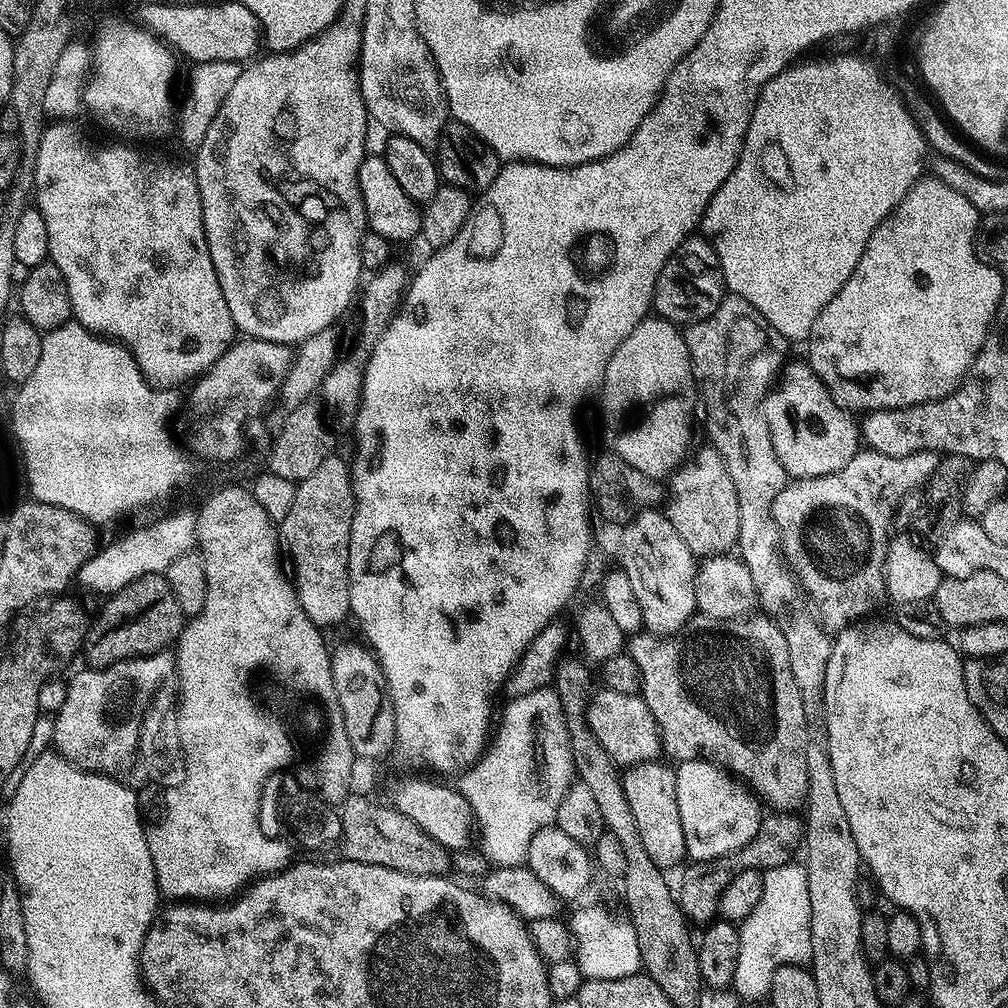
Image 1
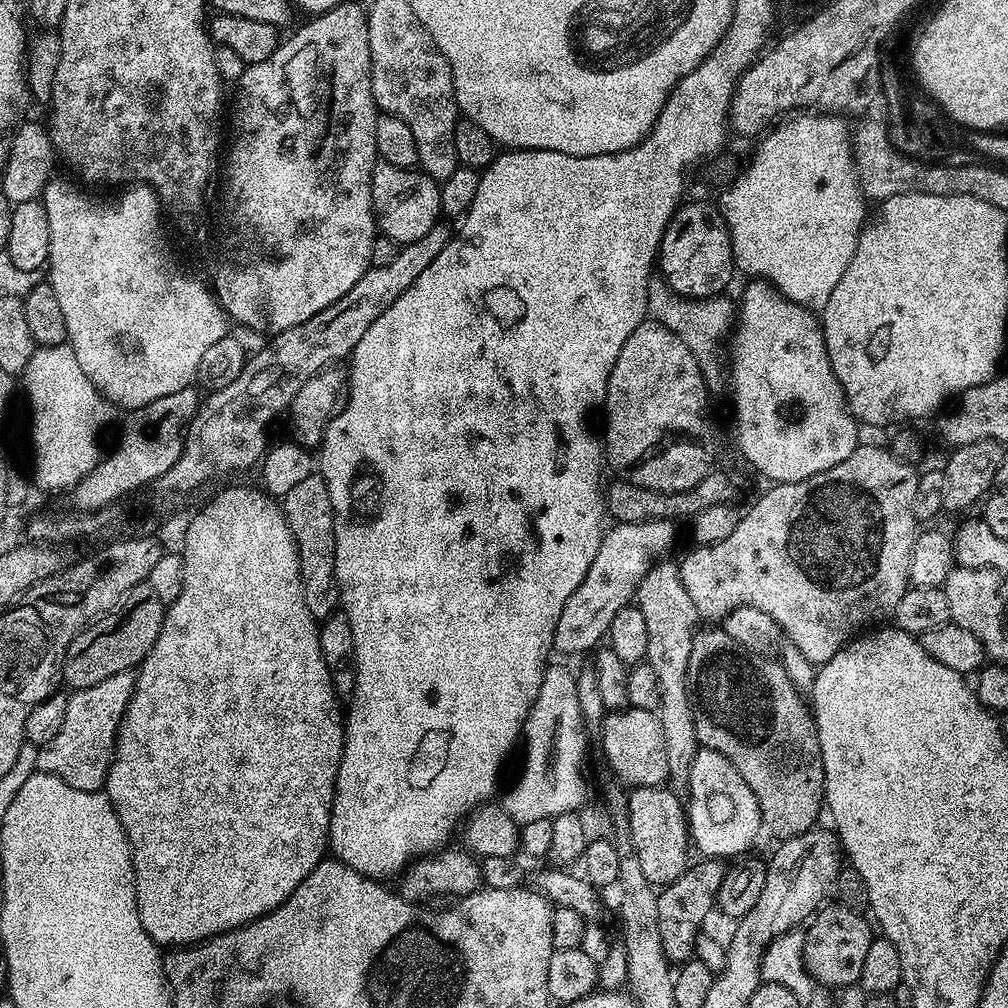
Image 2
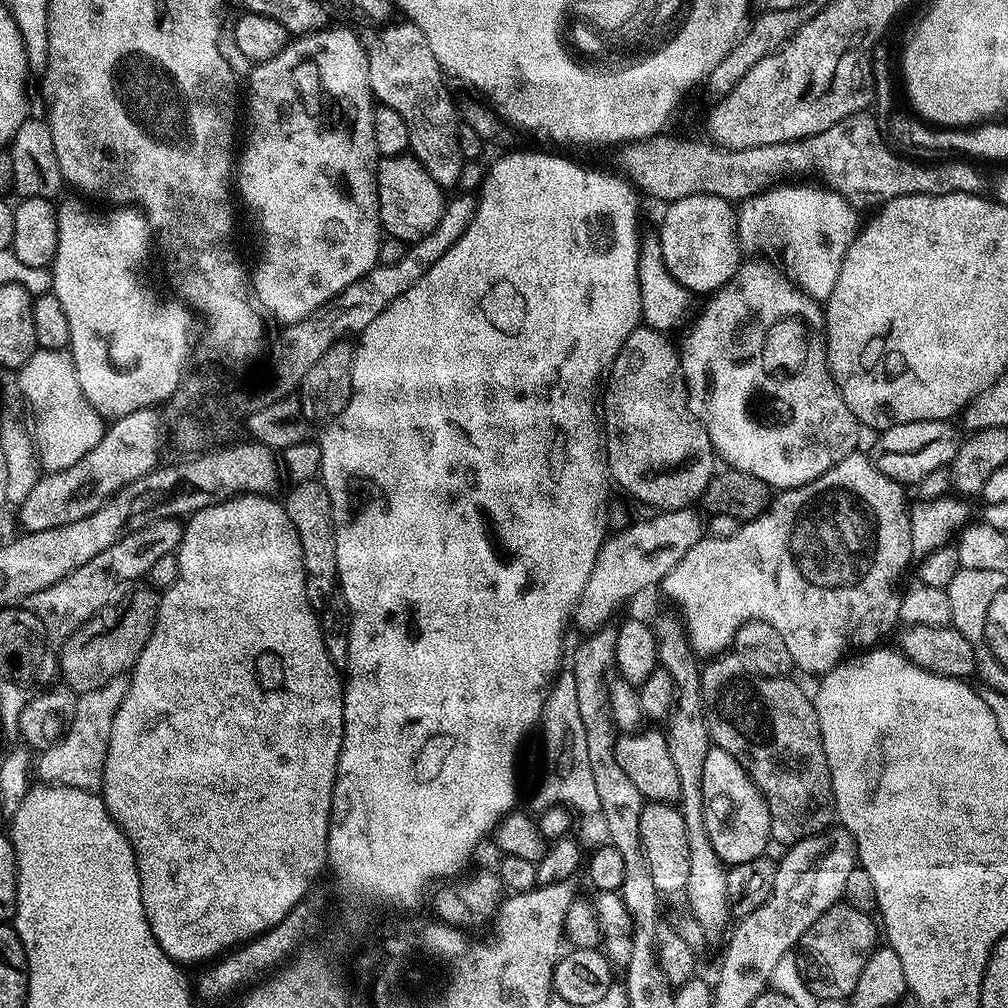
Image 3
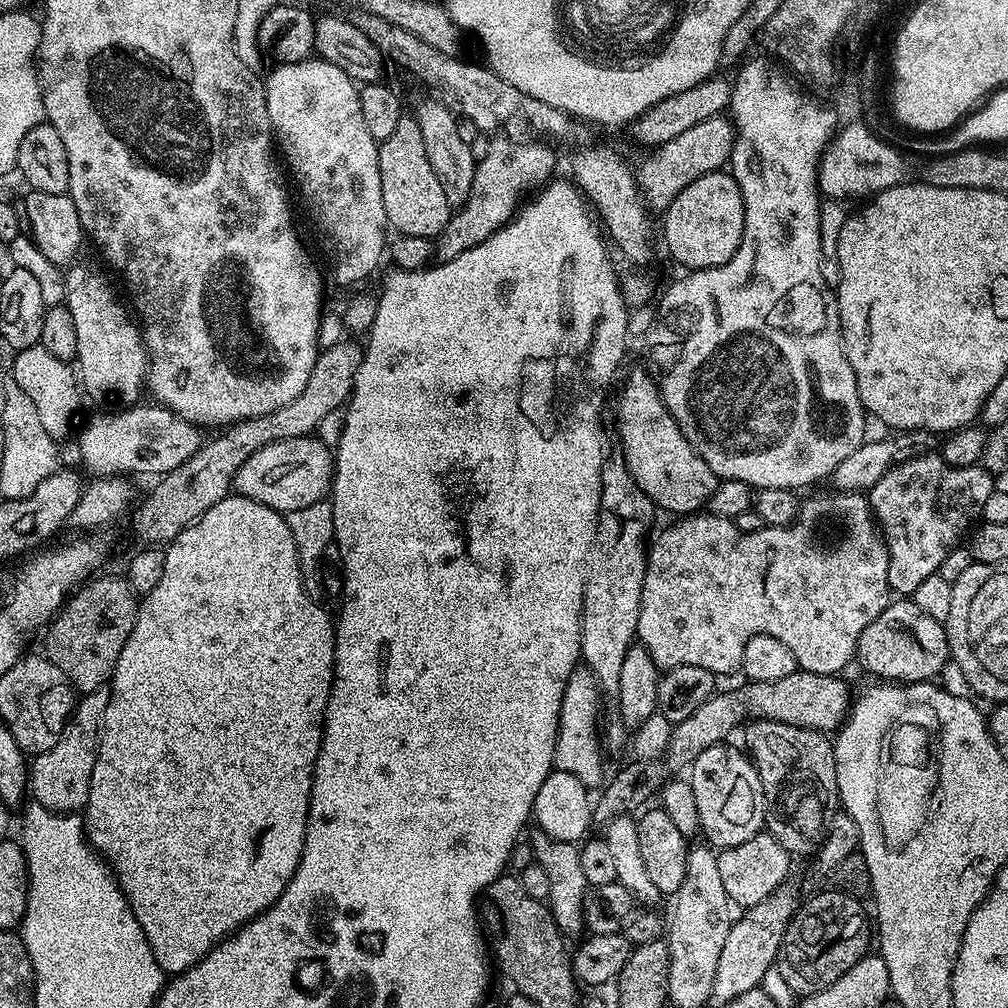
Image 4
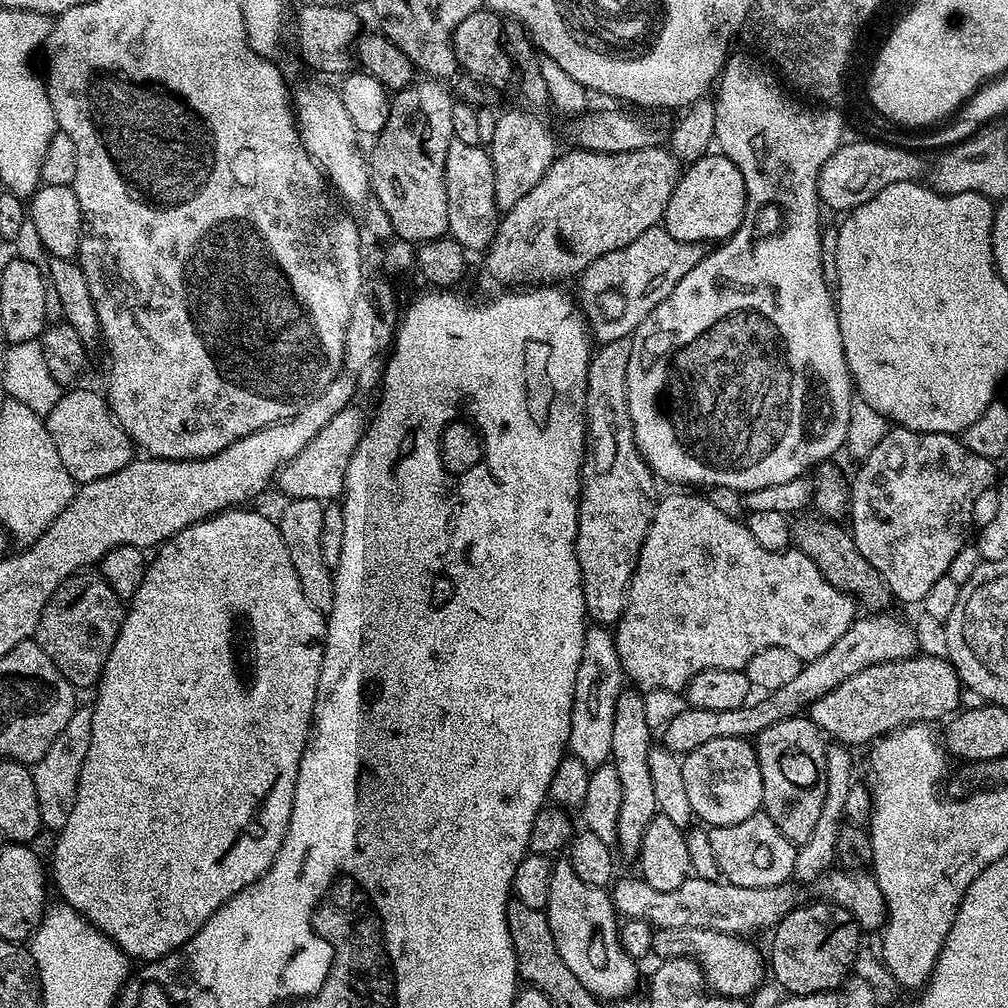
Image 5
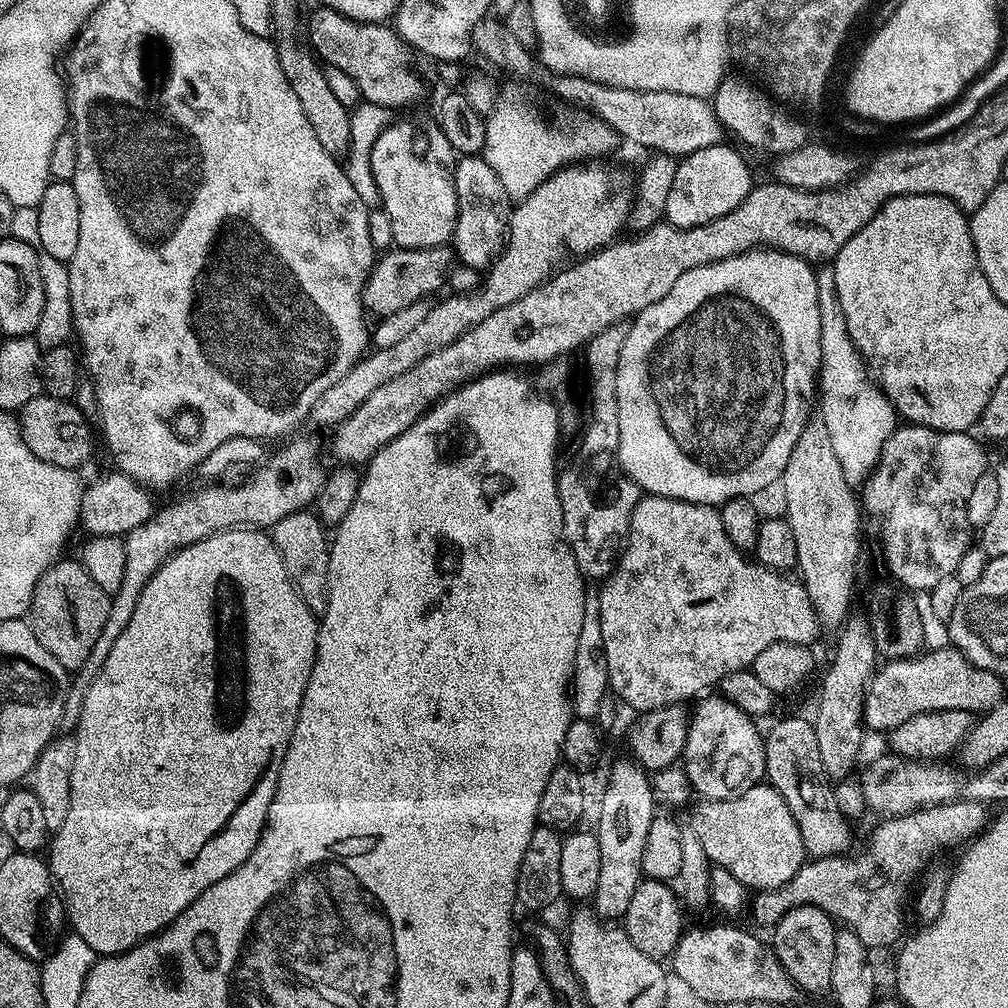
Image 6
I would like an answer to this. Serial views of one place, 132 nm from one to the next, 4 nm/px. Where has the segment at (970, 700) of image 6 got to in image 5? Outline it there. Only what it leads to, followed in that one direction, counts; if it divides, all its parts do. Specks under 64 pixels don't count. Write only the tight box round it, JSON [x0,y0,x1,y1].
[808,654,961,746]

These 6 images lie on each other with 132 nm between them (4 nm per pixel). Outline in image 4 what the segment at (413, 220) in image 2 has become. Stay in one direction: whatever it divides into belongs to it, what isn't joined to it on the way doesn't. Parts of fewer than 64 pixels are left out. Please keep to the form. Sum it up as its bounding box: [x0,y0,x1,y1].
[378,114,454,237]

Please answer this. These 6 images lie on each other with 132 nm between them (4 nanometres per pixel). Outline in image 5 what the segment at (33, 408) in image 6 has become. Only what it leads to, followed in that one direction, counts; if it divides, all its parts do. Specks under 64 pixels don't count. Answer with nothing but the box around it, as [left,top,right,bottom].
[46,386,134,484]

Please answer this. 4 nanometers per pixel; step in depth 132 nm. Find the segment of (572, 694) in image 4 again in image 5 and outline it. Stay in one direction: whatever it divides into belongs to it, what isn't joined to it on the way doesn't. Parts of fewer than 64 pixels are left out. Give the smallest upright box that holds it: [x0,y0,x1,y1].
[568,626,626,769]

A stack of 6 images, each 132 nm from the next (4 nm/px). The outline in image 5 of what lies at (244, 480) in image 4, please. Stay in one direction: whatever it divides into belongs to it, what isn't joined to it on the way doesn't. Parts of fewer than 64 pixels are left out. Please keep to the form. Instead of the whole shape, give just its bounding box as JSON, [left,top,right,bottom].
[278,406,366,502]

